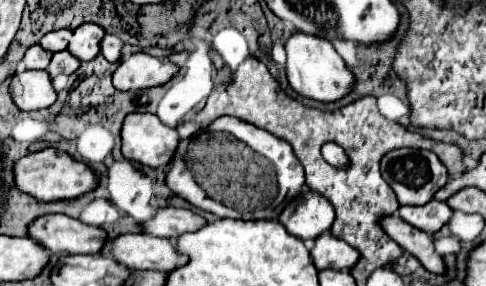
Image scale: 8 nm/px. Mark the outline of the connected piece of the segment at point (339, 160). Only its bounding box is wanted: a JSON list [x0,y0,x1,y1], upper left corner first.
[321,142,349,168]

